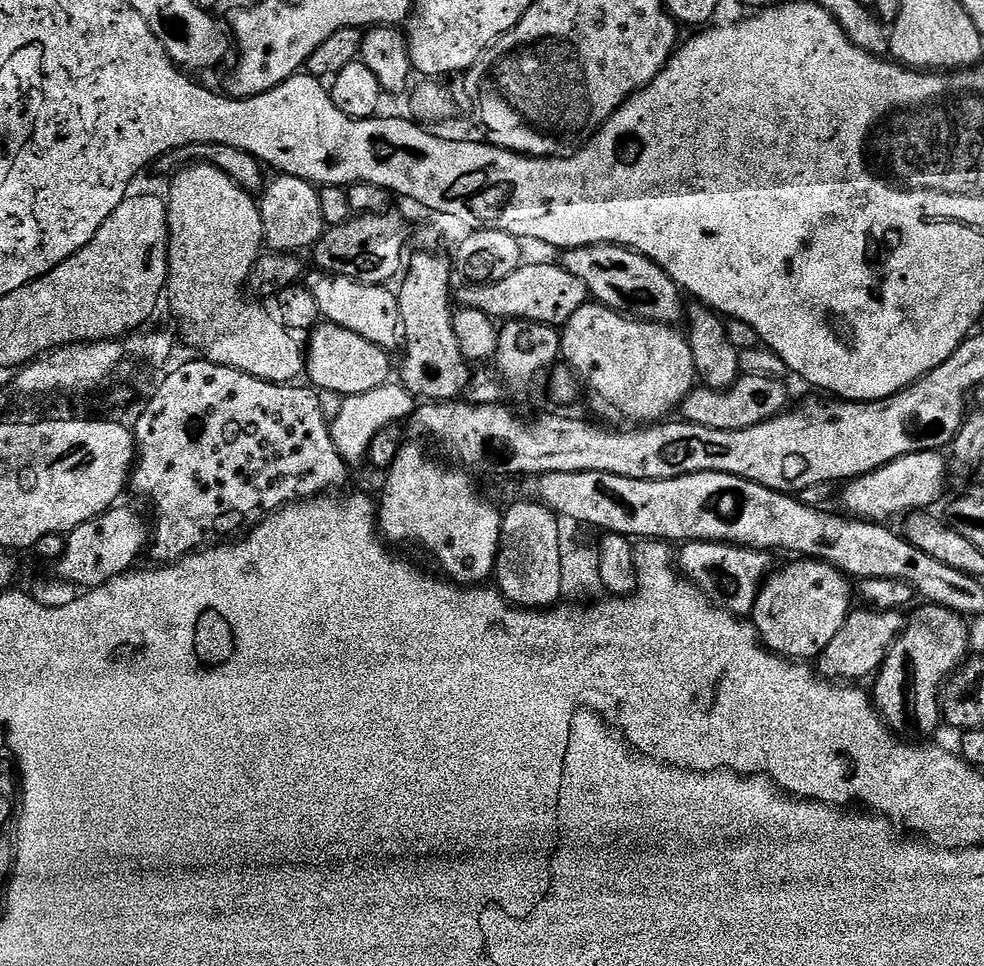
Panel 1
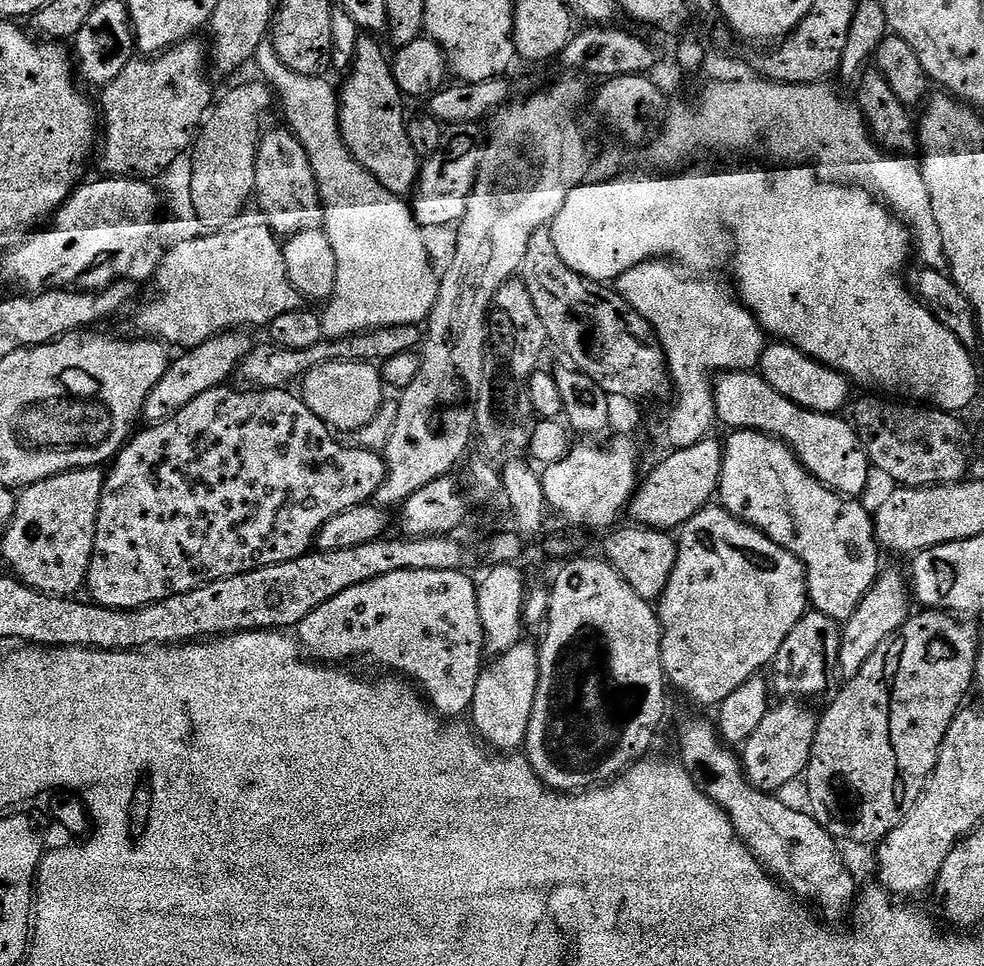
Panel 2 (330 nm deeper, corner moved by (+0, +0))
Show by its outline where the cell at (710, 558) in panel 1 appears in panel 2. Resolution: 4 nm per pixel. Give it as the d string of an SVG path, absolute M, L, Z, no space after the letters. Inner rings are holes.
M709 506L704 508L694 518L690 518L682 525L678 532L678 543L676 546L676 561L674 570L670 574L670 582L666 582L664 593L660 595L658 601L658 615L660 618L660 649L662 650L662 662L666 680L680 692L685 692L696 704L713 704L719 706L724 699L741 684L746 682L751 676L761 673L773 663L782 644L794 626L803 618L804 613L809 611L810 603L807 586L807 570L804 563L791 552L790 549L783 548L778 542L766 535L763 530L756 528L747 521L741 520L735 514L730 513L723 506Z

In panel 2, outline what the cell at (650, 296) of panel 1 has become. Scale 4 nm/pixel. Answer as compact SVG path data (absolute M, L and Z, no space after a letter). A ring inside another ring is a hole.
M724 370L715 377L712 393L716 418L728 430L753 429L779 437L796 453L812 476L847 498L860 498L868 484L870 461L856 429L843 415L812 412L800 408L790 398L778 394L756 370Z

